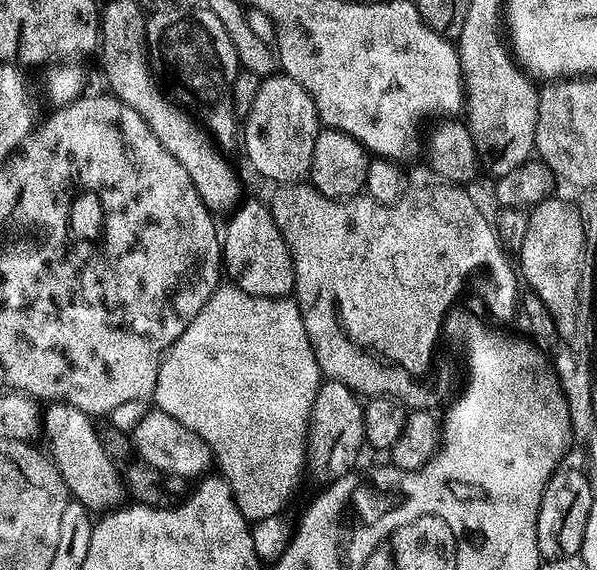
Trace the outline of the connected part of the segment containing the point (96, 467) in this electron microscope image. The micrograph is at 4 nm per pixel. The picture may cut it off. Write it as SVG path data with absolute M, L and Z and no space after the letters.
M55 403L43 415L43 435L49 439L47 449L59 475L65 480L72 500L83 503L94 514L104 515L126 504L127 481L117 470L115 462L101 443L93 427L90 414L79 411L73 405Z

